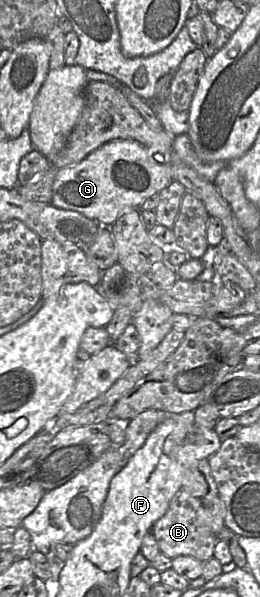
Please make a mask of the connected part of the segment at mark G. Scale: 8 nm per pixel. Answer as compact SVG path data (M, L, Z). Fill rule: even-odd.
M112 140L91 152L79 163L56 169L51 204L61 209L77 211L102 226L110 227L120 215L129 209L140 208L147 198L158 194L173 181L171 161L169 164L159 163L154 154L137 141Z

